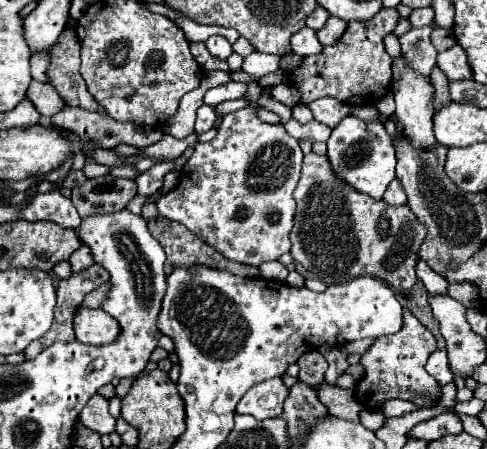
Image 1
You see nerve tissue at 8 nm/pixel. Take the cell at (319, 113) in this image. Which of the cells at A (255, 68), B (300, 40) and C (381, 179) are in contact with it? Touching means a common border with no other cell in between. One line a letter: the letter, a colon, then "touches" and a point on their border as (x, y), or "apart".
A: apart
B: apart
C: touches (339, 121)

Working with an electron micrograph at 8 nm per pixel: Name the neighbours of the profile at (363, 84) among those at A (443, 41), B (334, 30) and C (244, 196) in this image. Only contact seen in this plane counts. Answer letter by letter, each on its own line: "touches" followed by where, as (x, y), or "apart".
A: apart
B: touches (340, 37)
C: apart

